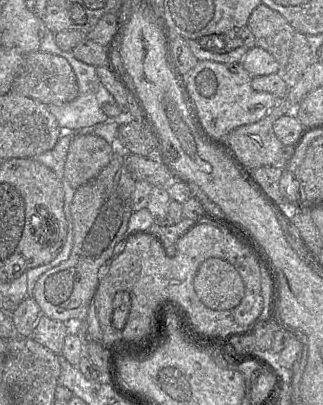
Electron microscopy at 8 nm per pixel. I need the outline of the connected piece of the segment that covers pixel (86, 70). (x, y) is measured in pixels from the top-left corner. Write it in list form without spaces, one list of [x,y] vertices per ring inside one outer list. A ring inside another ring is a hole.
[[[43,25],[41,28],[41,43],[39,50],[65,58],[71,65],[78,84],[78,95],[73,101],[61,105],[50,104],[48,105],[48,109],[56,118],[61,128],[61,134],[66,132],[90,132],[89,130],[96,124],[103,123],[109,118],[102,111],[102,105],[105,103],[113,104],[116,103],[116,101],[101,83],[96,73],[96,67],[77,60],[71,52],[61,51],[56,45],[55,34],[47,29],[44,30],[44,28]]]

